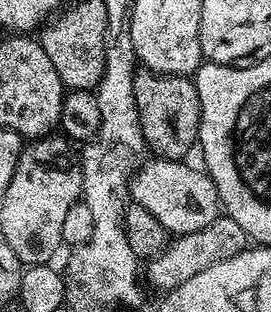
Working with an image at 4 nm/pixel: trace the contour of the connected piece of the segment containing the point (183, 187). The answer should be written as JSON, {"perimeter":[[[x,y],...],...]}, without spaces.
{"perimeter":[[[154,159],[143,164],[132,178],[133,204],[148,207],[172,235],[200,231],[200,227],[208,227],[208,223],[220,215],[220,198],[214,178],[186,164],[190,163]]]}

